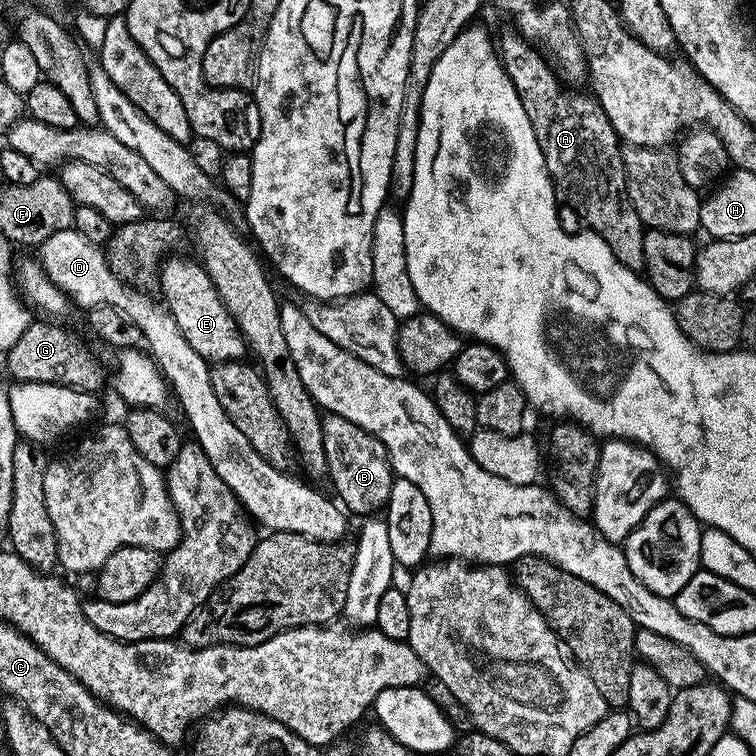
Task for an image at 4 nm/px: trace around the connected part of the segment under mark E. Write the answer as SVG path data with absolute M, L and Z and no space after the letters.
M170 256L159 265L158 281L160 280L160 292L164 295L162 303L174 318L174 322L178 322L182 338L186 338L191 348L203 360L208 361L209 365L221 364L227 360L244 360L246 356L244 335L238 330L230 310L226 310L203 264L195 259L187 260L184 256Z

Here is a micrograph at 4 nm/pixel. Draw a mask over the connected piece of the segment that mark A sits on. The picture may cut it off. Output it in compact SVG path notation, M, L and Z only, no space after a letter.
M511 30L498 40L504 69L508 71L512 85L520 95L526 118L530 118L530 126L534 126L538 146L542 146L544 161L552 176L552 182L556 185L559 199L563 203L565 200L570 207L577 208L584 215L584 220L588 223L585 225L608 243L610 250L614 250L614 254L627 268L643 269L642 238L646 225L640 221L640 215L628 200L628 179L624 173L624 153L620 137L616 135L610 118L606 118L595 95L565 87L557 69L551 63L548 65L531 46L533 45L516 30Z

